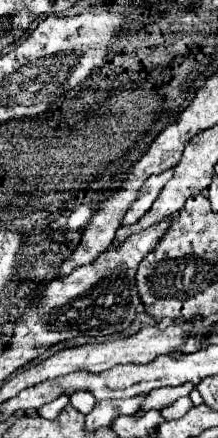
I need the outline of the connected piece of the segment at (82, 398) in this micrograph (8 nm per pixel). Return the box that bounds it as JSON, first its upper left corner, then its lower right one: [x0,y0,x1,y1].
[70,392,96,414]

